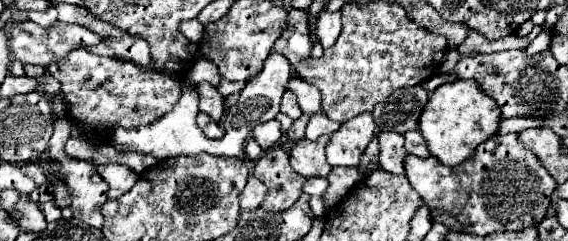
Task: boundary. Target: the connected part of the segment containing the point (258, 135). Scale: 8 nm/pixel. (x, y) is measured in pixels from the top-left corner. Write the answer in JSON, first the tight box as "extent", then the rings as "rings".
{"extent":[253,121,281,151],"rings":[[[267,121],[267,123],[261,123],[261,125],[255,125],[253,127],[253,139],[267,151],[271,149],[281,137],[281,125],[279,121]]]}

